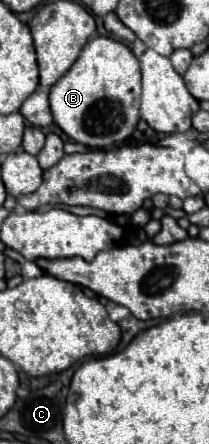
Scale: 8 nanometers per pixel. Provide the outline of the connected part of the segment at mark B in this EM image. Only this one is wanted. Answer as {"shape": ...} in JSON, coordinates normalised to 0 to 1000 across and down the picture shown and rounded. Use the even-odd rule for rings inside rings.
{"shape":[[[522,81],[435,86],[330,162],[234,203],[234,234],[263,279],[330,311],[426,333],[531,333],[608,315],[665,275],[665,221],[665,135],[627,108]]]}

